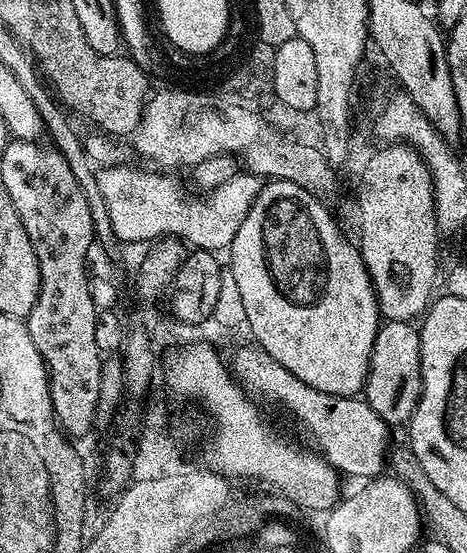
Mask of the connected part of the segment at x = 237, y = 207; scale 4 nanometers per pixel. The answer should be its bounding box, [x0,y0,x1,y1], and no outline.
[97,164,263,251]

